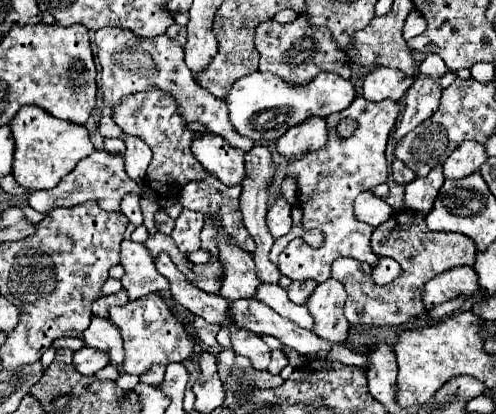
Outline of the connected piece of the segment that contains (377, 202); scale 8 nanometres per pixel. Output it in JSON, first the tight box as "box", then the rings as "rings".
{"box":[355,192,391,226],"rings":[[[363,192],[359,198],[355,198],[355,218],[359,218],[359,222],[379,226],[389,220],[391,214],[391,206],[385,200],[377,198],[373,192]]]}

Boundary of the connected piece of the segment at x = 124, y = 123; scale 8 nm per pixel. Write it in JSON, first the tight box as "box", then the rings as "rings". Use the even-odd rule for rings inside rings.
{"box":[113,88,209,198],"rings":[[[159,88],[129,94],[113,106],[113,120],[125,134],[141,138],[153,150],[153,160],[147,168],[145,182],[147,186],[151,186],[153,192],[157,192],[157,196],[163,198],[169,194],[175,198],[185,184],[209,176],[209,172],[197,162],[191,152],[195,132],[187,128],[187,120],[177,112],[177,102],[171,94]]]}

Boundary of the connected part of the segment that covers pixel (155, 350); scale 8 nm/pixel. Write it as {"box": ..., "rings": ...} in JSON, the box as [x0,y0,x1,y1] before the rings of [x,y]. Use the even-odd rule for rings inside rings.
{"box":[109,294,193,374],"rings":[[[151,294],[139,300],[129,302],[127,306],[115,306],[109,310],[109,320],[121,330],[121,336],[125,340],[125,360],[123,370],[127,374],[143,374],[153,364],[171,364],[171,362],[183,362],[193,354],[193,342],[187,338],[187,334],[181,330],[181,322],[171,314],[167,304],[161,296]]]}

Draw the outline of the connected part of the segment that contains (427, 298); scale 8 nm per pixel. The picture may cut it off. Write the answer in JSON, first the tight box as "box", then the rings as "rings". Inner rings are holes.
{"box":[423,266,479,310],"rings":[[[457,266],[427,282],[423,290],[423,304],[427,310],[431,310],[451,298],[471,296],[477,290],[479,290],[479,282],[475,270],[471,266]]]}

